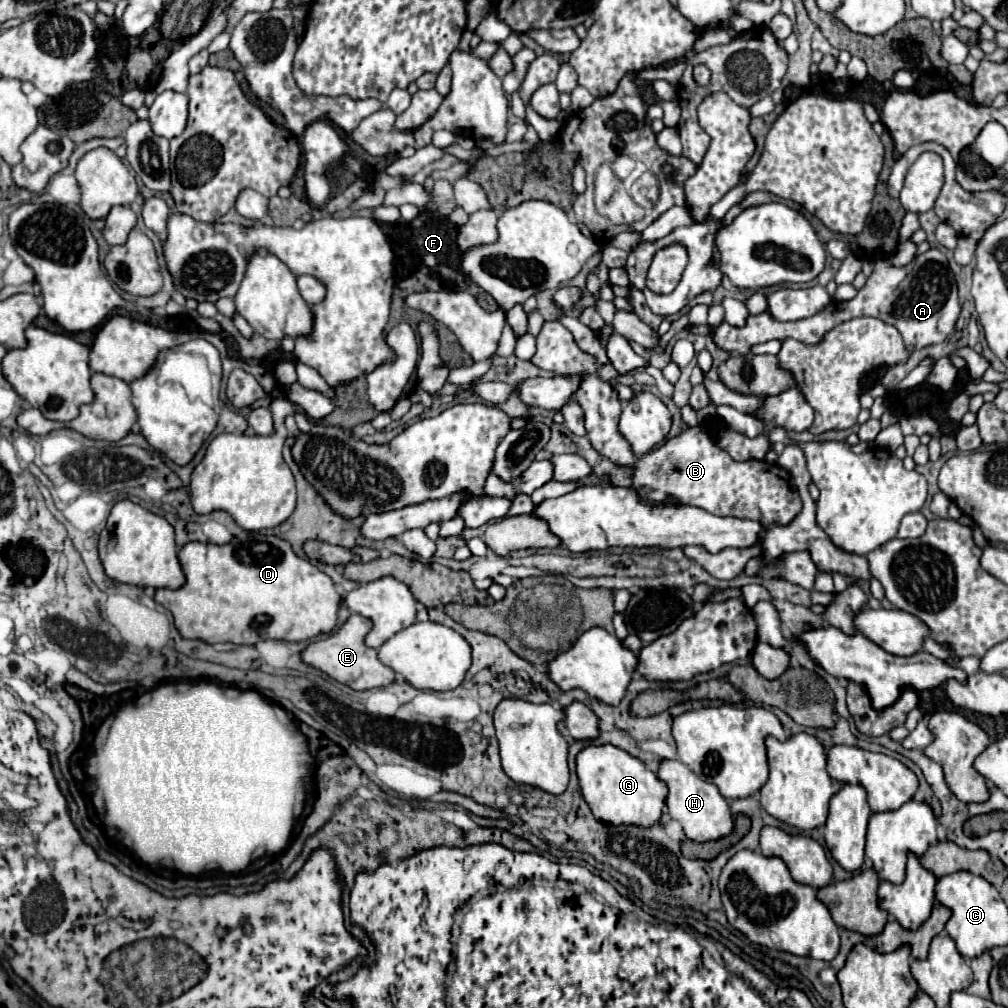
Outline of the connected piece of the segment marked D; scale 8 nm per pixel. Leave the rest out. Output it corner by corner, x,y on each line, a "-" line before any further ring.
258,534
258,540
248,536
246,542
234,540
228,544
188,542
180,548
178,560
186,576
186,584
178,590
158,588
154,600
172,612
174,624
182,638
202,640
208,644
256,644
260,640
300,642
326,634
336,626
340,594
336,592
332,580
308,560
296,556
290,544
278,536

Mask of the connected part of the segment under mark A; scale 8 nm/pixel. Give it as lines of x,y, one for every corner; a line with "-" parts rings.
928,250
924,254
920,254
918,258
914,258
908,266
906,266
906,274
904,268
892,268
888,264
888,260
878,260
876,268
872,272
872,276
868,278
866,286
862,290
858,290
856,298
848,300
848,302
832,302
828,304
822,312
804,318
804,320
796,320
796,322
778,322
774,320
768,312
762,312
758,316
748,316
748,324
744,324
744,328
732,328
730,324
718,324
718,326
686,326
686,332
692,334
712,334
716,346
724,352
734,352
734,354
748,354
752,346
760,344
760,342
768,342
768,340
786,340
786,338
794,338
800,340
804,344
816,344
820,342
820,338
834,326
852,320
856,316
874,316
880,318
892,326
896,326
904,338
904,346
908,348
908,352
916,350
916,348
924,348
930,344
938,344
944,342
946,336
952,332
952,328
956,326
958,318
960,318
960,300
958,300
958,286
954,280
954,274
948,266
946,256
940,250

